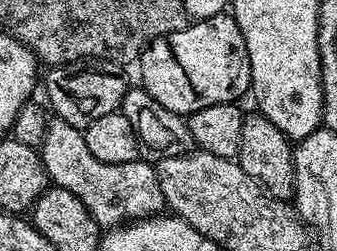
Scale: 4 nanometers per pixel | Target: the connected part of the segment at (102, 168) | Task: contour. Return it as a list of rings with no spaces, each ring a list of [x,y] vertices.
[[[51,118],[46,126],[40,154],[47,180],[53,186],[68,189],[68,193],[80,197],[80,201],[84,201],[84,209],[92,213],[103,229],[121,227],[124,221],[146,219],[150,215],[159,214],[166,207],[164,193],[160,193],[158,172],[149,162],[141,158],[124,165],[96,161],[96,157],[88,153],[88,145],[84,145],[82,131],[68,125],[68,121]]]

